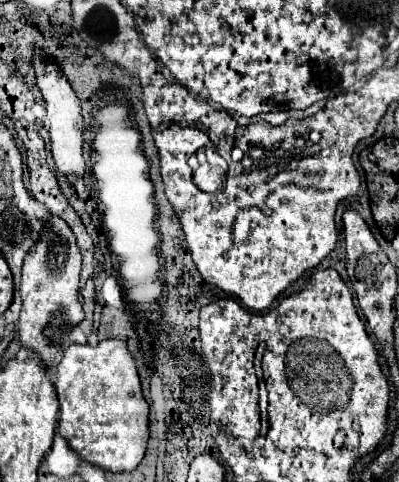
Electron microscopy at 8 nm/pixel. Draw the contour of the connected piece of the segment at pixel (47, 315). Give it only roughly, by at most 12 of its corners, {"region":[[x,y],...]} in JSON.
{"region":[[58,218],[26,254],[18,338],[54,370],[84,320]]}

